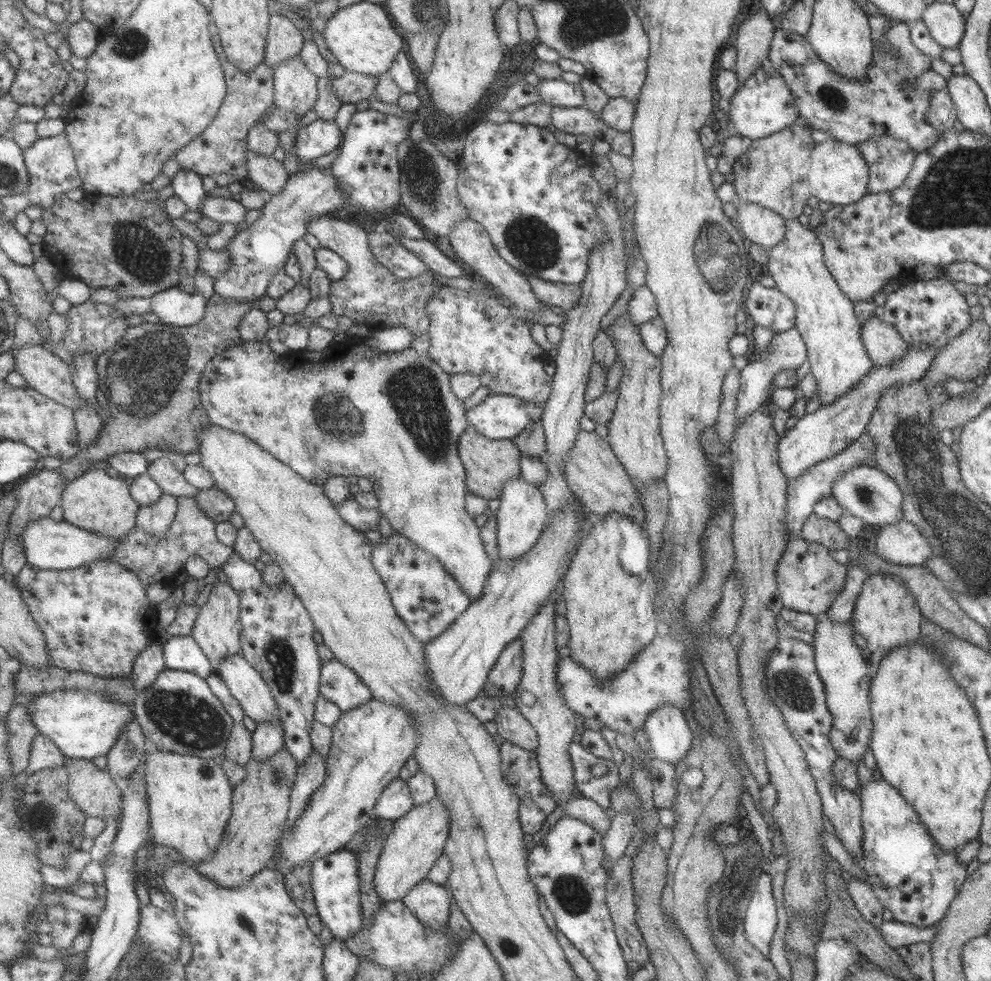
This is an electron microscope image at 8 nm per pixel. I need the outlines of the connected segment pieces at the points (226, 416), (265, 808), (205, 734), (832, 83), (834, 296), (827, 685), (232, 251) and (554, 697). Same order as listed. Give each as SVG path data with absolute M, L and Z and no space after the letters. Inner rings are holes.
M249 342L241 343L223 350L213 356L205 369L201 372L198 382L198 392L202 410L215 426L232 430L242 434L266 453L271 454L282 464L293 470L299 477L311 482L313 485L323 486L331 476L337 477L362 477L371 483L372 493L378 500L376 510L387 518L395 533L408 538L419 548L433 555L442 567L454 578L461 590L471 601L480 597L485 579L492 567L492 561L483 548L479 527L473 522L473 518L464 509L464 498L468 493L465 485L465 472L463 464L458 457L457 441L460 434L468 425L465 417L465 409L462 403L452 394L450 389L450 375L446 374L428 356L418 354L411 347L397 352L377 352L369 346L363 345L363 360L339 360L345 352L345 348L328 348L315 351L304 349L301 351L284 350L278 352L269 343Z
M283 746L271 758L265 760L256 760L250 758L245 767L245 780L232 787L232 812L221 842L215 848L215 854L211 854L211 858L207 858L205 862L190 865L195 873L217 883L221 888L235 889L249 882L251 878L261 869L268 866L269 860L273 858L277 848L279 838L282 838L285 830L285 822L287 821L288 806L290 803L289 795L296 777L296 768L298 762L289 754L289 751Z
M165 669L156 679L136 691L136 698L131 704L134 719L142 728L147 740L151 740L156 748L199 758L210 758L223 754L224 748L232 729L232 718L227 714L220 700L209 690L204 679L189 672Z
M893 22L891 28L886 30L884 38L876 42L872 49L872 59L866 70L866 76L861 80L856 78L845 78L835 74L829 66L816 55L803 35L775 29L768 50L767 63L775 69L786 82L794 98L799 120L811 130L823 130L833 141L846 145L856 145L869 140L869 138L895 138L905 142L915 152L921 152L934 146L941 133L937 132L925 118L925 111L929 106L930 96L927 90L903 89L905 81L913 83L915 78L929 70L931 64L930 56L922 53L913 46L910 39L910 30L907 23Z
M795 218L784 219L784 225L784 237L768 251L768 262L764 266L763 273L771 276L776 284L775 289L789 297L795 305L794 327L801 335L811 375L816 379L815 395L819 397L821 405L827 405L849 392L861 379L867 377L874 367L861 342L861 323L853 315L853 303L839 290L835 279L824 267L822 246L816 234L813 230L805 229Z
M823 613L817 614L814 618L817 623L812 632L813 660L816 673L824 686L824 701L827 710L832 716L828 739L839 758L856 765L868 749L872 733L868 695L869 666L861 654L862 650L853 643L851 632L854 630L849 621L831 622Z
M331 166L309 167L291 173L279 194L266 196L259 217L245 229L235 232L225 246L232 266L213 281L214 292L223 297L224 301L257 302L265 296L271 277L284 268L292 244L306 233L306 222L318 216L332 215L333 211L345 205L346 198Z
M561 584L546 598L544 605L540 606L537 614L525 625L518 636L522 642L522 675L515 687L514 704L516 709L525 717L526 721L535 729L538 745L535 749L540 779L549 790L551 796L559 798L557 807L572 798L570 790L575 787L573 769L567 745L575 734L575 721L573 713L558 693L555 682L555 671L558 663L557 648L554 643L554 609L555 598L561 594Z

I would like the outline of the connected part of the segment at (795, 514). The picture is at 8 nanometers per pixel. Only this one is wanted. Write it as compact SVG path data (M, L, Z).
M862 432L853 442L850 442L842 451L832 454L829 458L817 462L811 466L799 477L789 479L786 487L786 509L784 516L785 530L789 534L789 538L798 536L800 528L803 526L805 519L812 513L814 502L817 502L821 497L830 495L830 490L833 483L849 470L862 466L865 460L871 460L874 456L876 446L872 438L866 433Z

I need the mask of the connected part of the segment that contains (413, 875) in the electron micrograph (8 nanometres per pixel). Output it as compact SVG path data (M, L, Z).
M436 796L429 802L414 806L402 818L393 822L393 829L384 839L381 854L374 868L373 889L379 895L379 899L385 903L401 901L413 886L426 879L429 869L442 855L447 833L449 833L447 809Z

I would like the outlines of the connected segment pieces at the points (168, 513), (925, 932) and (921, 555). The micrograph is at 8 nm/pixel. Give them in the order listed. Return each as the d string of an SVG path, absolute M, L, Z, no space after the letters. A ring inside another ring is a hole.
M163 493L153 504L141 505L137 526L147 534L161 538L176 516L176 497Z
M895 920L882 921L877 928L881 938L893 950L917 942L931 943L938 929L937 925L920 927Z
M905 519L880 527L876 555L899 566L923 565L933 555L933 547L921 531Z

